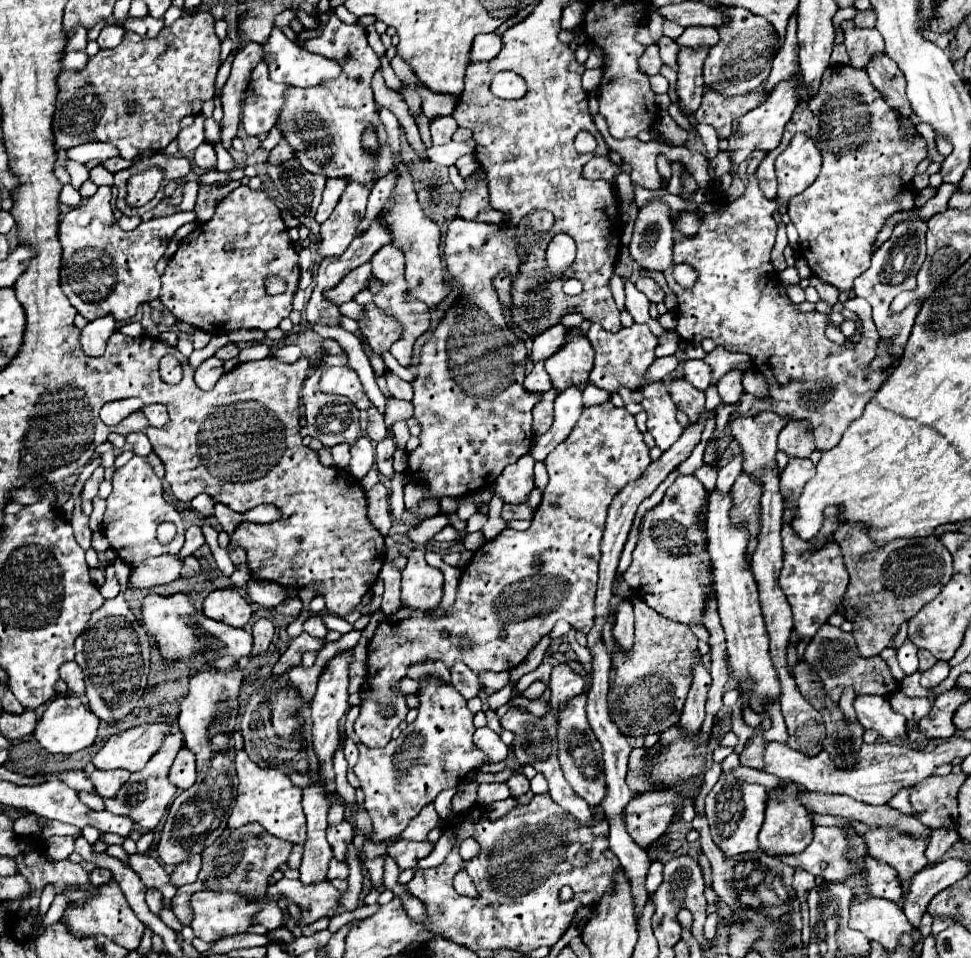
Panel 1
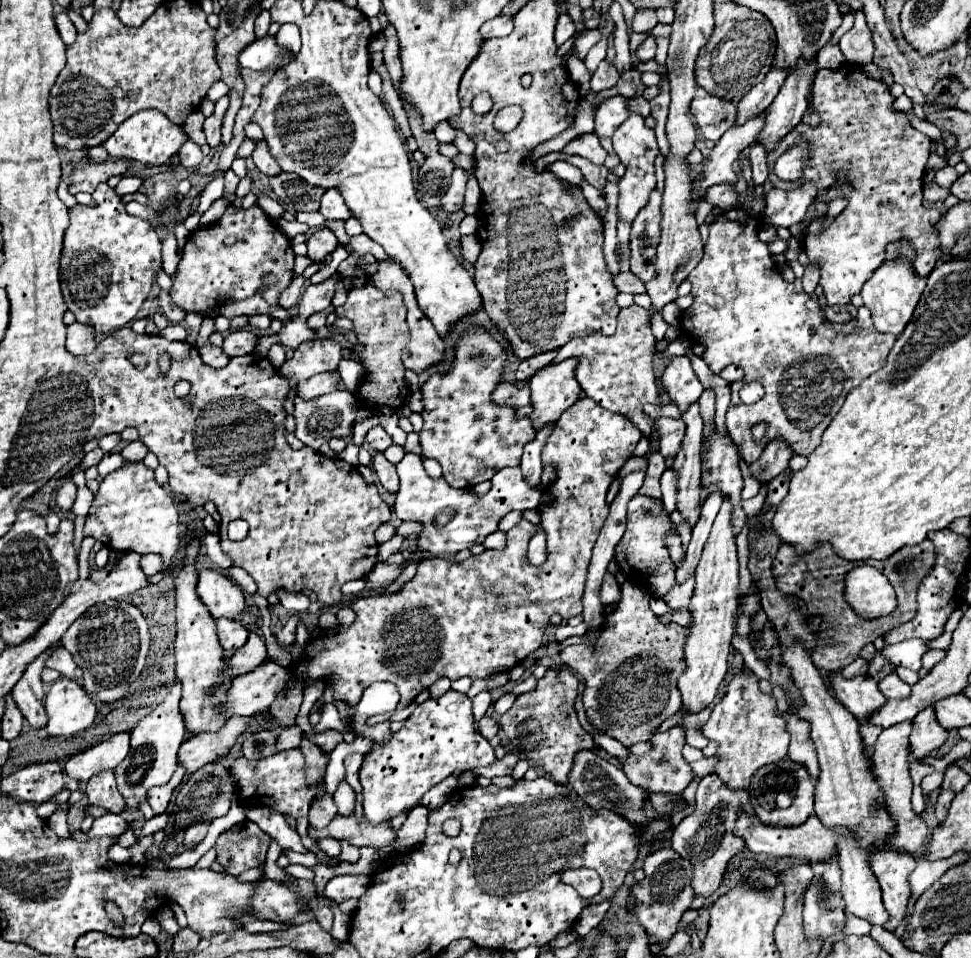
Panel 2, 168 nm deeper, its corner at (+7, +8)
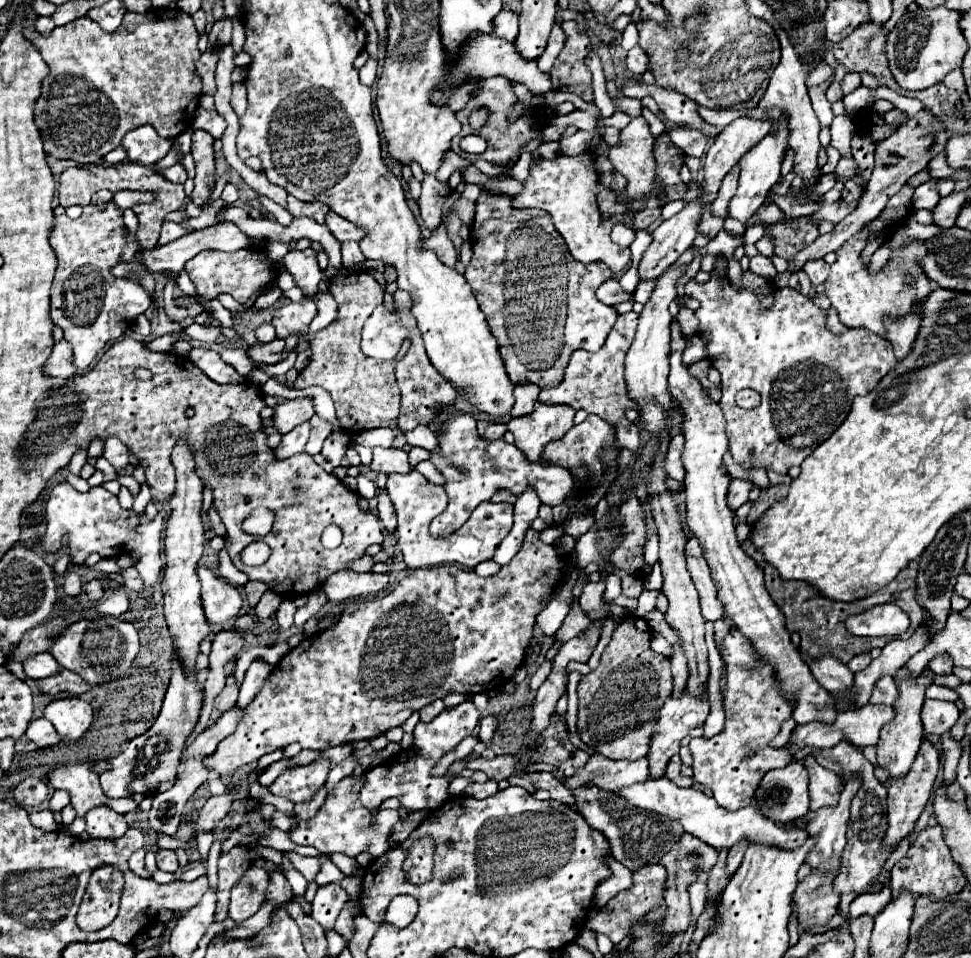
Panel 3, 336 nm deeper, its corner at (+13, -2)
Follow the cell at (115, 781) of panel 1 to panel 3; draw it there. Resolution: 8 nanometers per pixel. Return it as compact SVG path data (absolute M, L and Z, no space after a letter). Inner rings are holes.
M107 805L93 807L85 815L85 821L87 821L85 831L93 839L115 839L125 835L125 831L129 829L129 823L125 821L125 817Z

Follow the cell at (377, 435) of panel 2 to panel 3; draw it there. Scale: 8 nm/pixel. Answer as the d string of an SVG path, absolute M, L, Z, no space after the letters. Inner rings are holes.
M373 447L373 461L369 465L373 471L383 473L409 473L411 465L407 461L405 451L397 451L393 447Z

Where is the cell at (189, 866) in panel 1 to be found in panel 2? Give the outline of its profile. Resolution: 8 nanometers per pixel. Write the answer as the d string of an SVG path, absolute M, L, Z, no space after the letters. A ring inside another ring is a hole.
M197 821L191 827L187 827L187 831L185 831L185 847L191 849L191 847L199 845L203 841L203 837L207 835L207 829L209 829L209 823L205 823L205 821Z

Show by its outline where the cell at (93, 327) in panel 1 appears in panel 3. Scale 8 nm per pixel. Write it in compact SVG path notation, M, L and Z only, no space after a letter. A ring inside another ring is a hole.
M65 339L55 343L53 353L45 363L45 373L67 379L67 377L73 377L75 371L77 367L73 367L73 349L69 347L69 343L65 343Z

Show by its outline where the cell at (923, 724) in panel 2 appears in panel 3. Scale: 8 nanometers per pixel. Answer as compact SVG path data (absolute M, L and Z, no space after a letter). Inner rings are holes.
M923 739L921 749L919 749L919 753L917 753L917 757L913 761L913 767L907 773L907 777L903 779L903 783L891 783L887 787L887 791L889 791L889 797L887 797L889 827L887 827L887 835L885 835L887 845L895 847L907 833L911 833L919 813L923 811L923 807L929 801L929 795L931 795L931 789L933 789L933 783L935 783L935 777L937 777L937 771L939 771L939 755L941 753L933 747L933 743Z

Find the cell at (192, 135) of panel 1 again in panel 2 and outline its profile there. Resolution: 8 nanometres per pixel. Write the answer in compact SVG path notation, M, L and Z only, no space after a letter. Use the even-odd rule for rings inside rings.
M145 109L135 115L131 115L127 121L119 125L119 129L103 143L103 147L109 151L111 157L125 157L125 159L135 159L145 165L163 165L169 161L179 147L187 141L187 133L183 131L181 125L171 123L161 111L157 109Z

